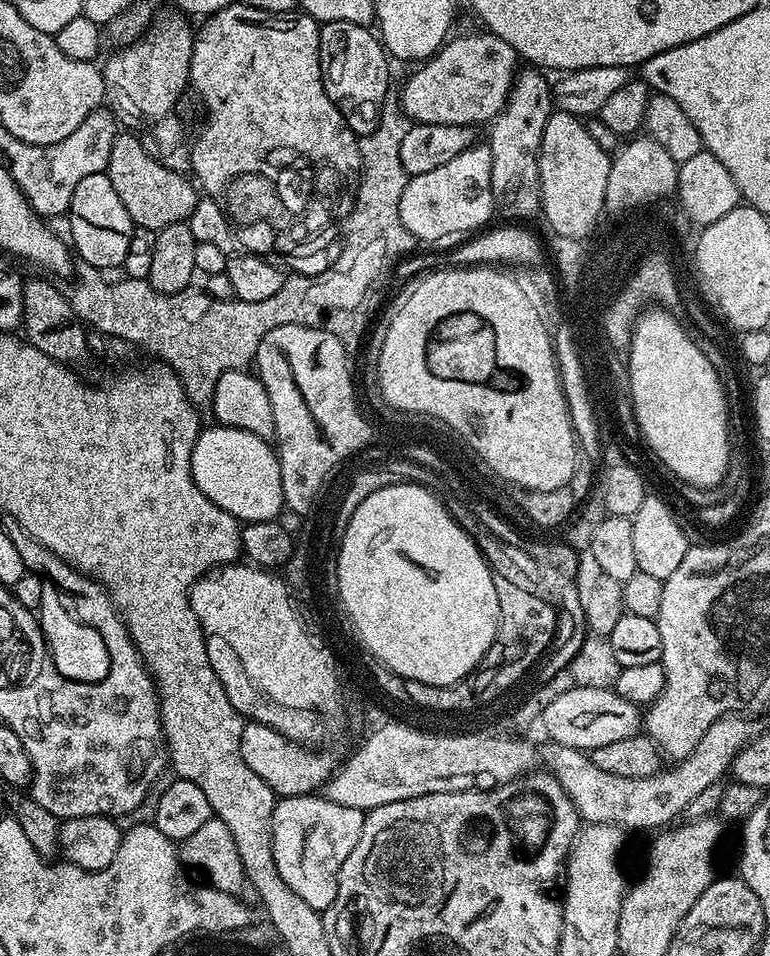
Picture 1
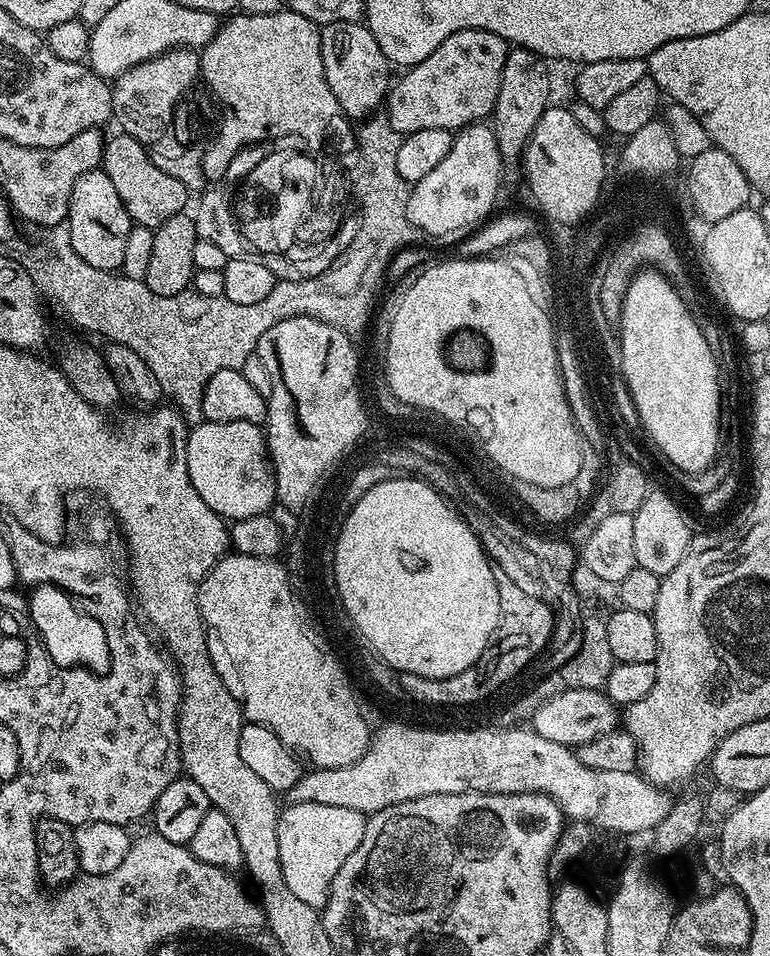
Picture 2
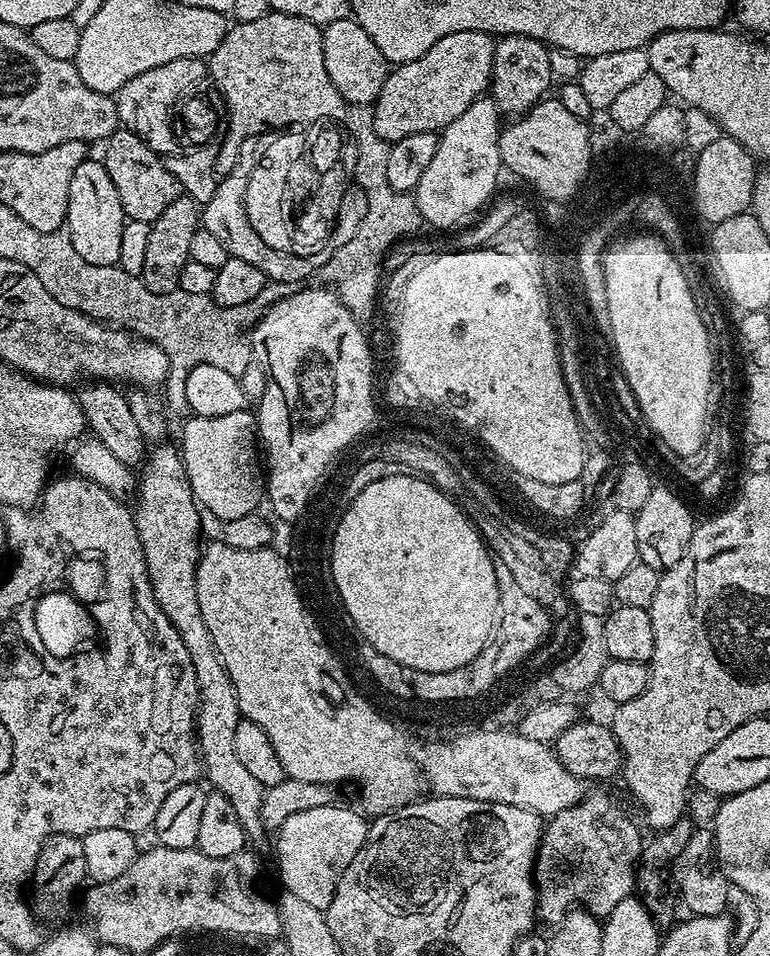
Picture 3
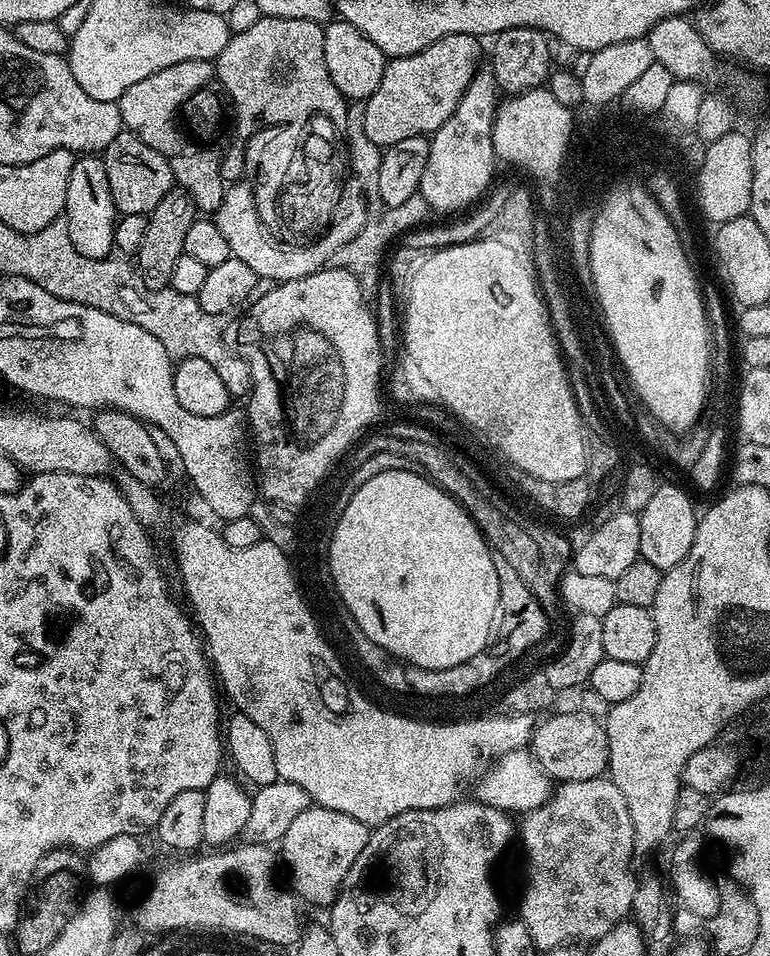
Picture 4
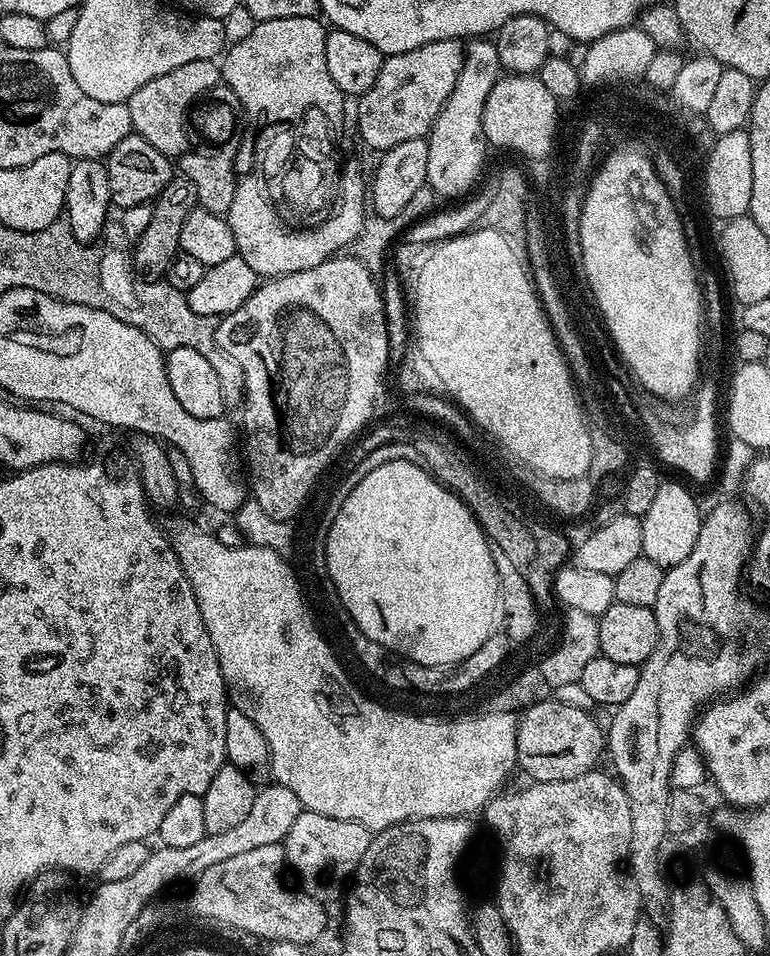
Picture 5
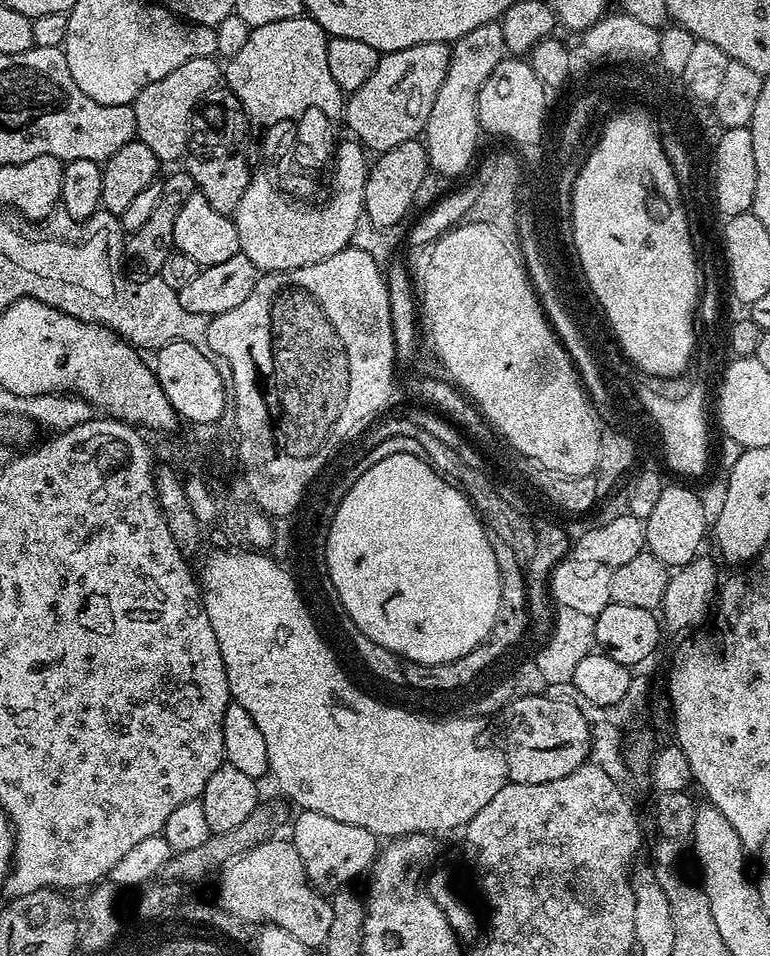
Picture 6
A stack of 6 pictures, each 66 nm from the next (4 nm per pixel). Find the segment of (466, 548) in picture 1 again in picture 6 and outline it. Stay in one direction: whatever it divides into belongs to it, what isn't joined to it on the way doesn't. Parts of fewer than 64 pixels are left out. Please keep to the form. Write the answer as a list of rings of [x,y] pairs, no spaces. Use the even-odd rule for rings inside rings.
[[[390,454],[388,458],[382,459],[382,462],[367,470],[358,482],[354,482],[328,524],[328,539],[325,542],[324,552],[330,579],[334,582],[334,587],[338,590],[338,595],[354,625],[362,635],[370,638],[371,642],[376,642],[378,646],[392,652],[401,661],[426,664],[454,662],[455,659],[470,654],[478,647],[495,626],[499,610],[500,575],[489,533],[477,516],[472,503],[439,472],[435,472],[427,460],[415,457],[414,454]]]

